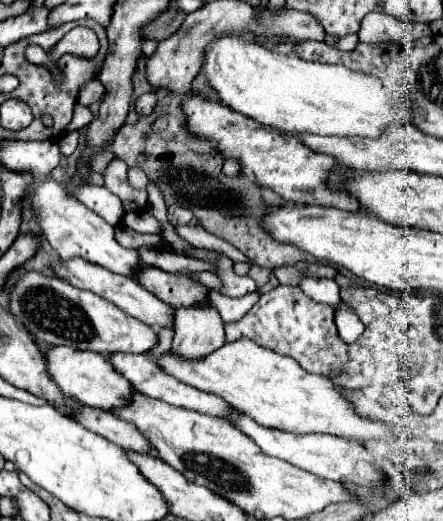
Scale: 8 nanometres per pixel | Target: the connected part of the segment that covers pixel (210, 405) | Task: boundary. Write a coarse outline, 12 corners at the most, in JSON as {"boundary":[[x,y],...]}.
{"boundary":[[147,354],[109,362],[145,396],[229,418],[235,408],[169,376]]}

